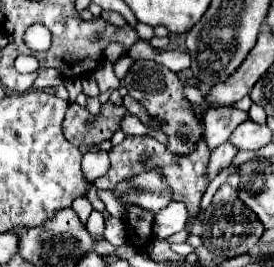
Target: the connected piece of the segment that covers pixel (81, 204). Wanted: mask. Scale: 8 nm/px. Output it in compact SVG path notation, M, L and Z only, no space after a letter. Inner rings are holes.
M80 197L80 199L76 199L76 201L72 203L72 209L78 213L80 221L86 225L90 213L92 213L92 205L90 205L90 201L88 201L88 199L84 199L84 197Z

